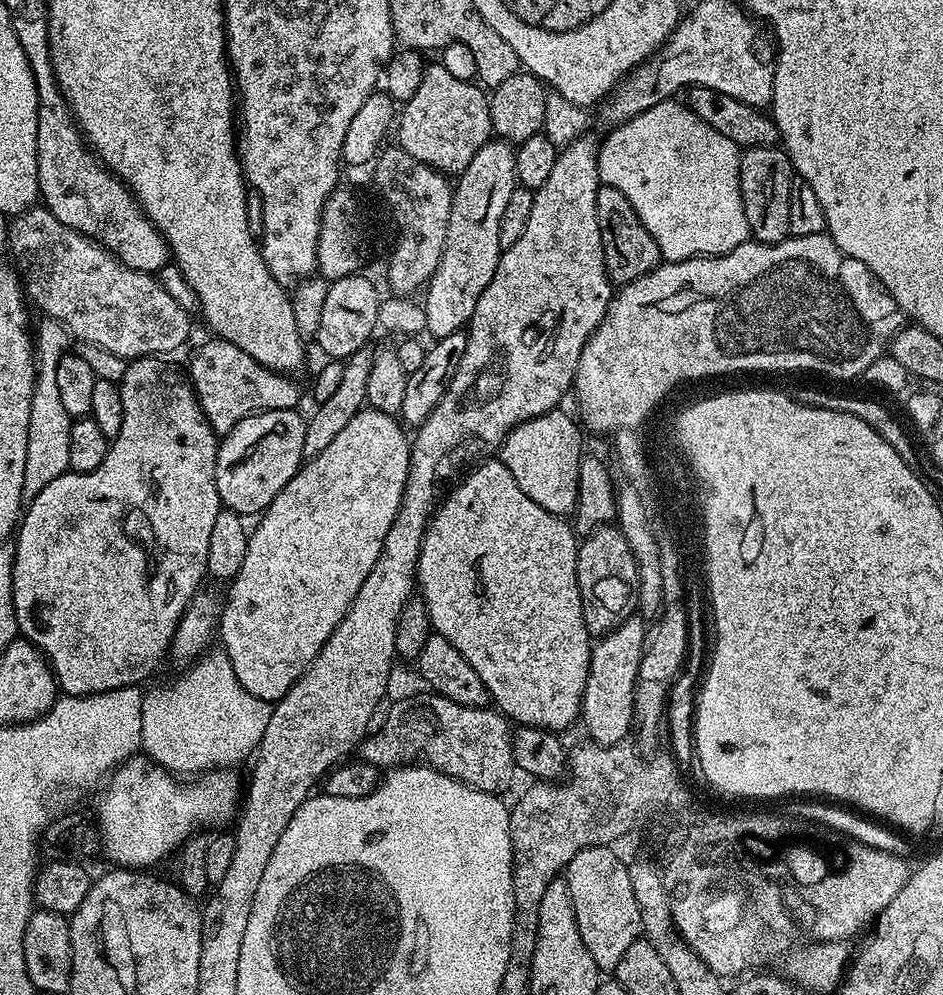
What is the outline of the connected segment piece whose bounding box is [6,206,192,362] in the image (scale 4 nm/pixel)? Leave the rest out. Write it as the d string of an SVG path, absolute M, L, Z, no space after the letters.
M43 206L27 208L11 221L6 244L8 248L12 247L12 256L16 259L15 271L22 281L27 299L33 305L36 303L45 317L63 324L75 339L77 336L123 362L138 360L141 356L164 358L167 352L176 352L187 342L192 332L192 324L188 321L190 312L166 294L155 275L128 268L99 246L92 246L85 256L78 257L72 264L72 240L74 234L70 226L58 222L58 218L54 218L54 214Z

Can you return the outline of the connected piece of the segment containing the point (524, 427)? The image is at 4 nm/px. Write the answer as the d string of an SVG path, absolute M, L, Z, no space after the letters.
M553 410L523 420L508 437L501 442L498 458L514 474L514 482L530 502L538 502L542 510L550 510L555 516L571 517L576 510L578 496L578 466L584 440L580 437L582 428L561 410Z

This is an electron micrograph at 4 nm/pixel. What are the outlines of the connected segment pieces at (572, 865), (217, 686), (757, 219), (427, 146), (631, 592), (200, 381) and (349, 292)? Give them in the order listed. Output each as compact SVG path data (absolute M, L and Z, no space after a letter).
M608 846L578 850L566 869L578 934L582 934L582 942L586 942L590 958L594 958L604 974L615 973L622 954L626 954L626 949L642 936L638 898L634 898L634 889L630 886L628 865L612 851Z
M222 650L204 652L191 666L183 669L184 673L173 684L160 688L157 692L148 692L144 697L143 751L148 759L161 764L167 772L180 778L196 778L206 772L219 769L220 760L228 760L240 744L259 745L260 736L266 734L270 722L273 701L254 698L238 682L230 658Z
M754 146L740 153L740 193L746 222L753 241L777 244L790 235L790 190L794 169L788 153L780 146Z
M432 62L425 67L422 82L418 82L418 90L414 90L414 98L403 101L398 112L398 123L394 128L394 136L398 139L398 147L406 150L410 158L418 158L418 162L437 168L445 174L459 174L470 166L470 158L482 150L482 146L493 135L490 118L490 96L479 83L469 82L462 78L454 78L454 74L446 71L446 66Z
M601 526L587 533L576 550L576 577L582 598L582 618L589 637L599 638L613 632L637 611L638 566L626 538L616 526Z
M211 338L196 348L192 361L188 364L187 379L196 391L198 402L210 422L213 432L223 434L234 430L242 418L255 412L278 410L279 408L296 408L300 400L300 388L293 377L275 372L272 368L262 366L246 350L238 350L230 342Z
M361 274L343 276L331 281L324 292L324 301L320 304L320 317L316 320L316 340L320 343L320 348L328 358L347 358L355 354L356 351L365 349L367 340L371 338L372 331L378 328L378 308L382 299L381 293L376 293L376 288Z

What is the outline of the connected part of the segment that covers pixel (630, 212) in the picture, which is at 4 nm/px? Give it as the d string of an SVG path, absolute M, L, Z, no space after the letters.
M609 184L600 187L596 195L596 217L598 230L602 234L602 254L608 279L613 285L626 285L648 272L653 272L662 263L658 242L650 238L650 230L642 226L638 214L634 214L634 206L626 202L626 194L622 194L622 190L614 190L614 186Z

